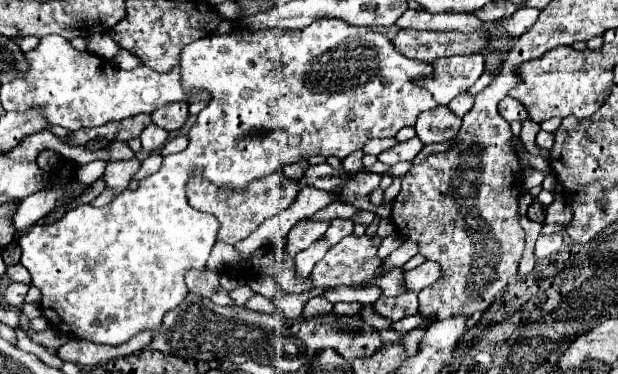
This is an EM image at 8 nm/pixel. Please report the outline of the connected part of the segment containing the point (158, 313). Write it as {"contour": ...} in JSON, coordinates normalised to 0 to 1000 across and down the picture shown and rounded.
{"contour":[[[524,45],[518,56],[508,56],[505,67],[498,67],[495,78],[427,78],[427,83],[405,83],[398,72],[382,78],[375,88],[366,94],[337,94],[330,104],[320,104],[307,120],[301,120],[294,131],[294,233],[301,243],[337,243],[340,249],[340,275],[337,286],[320,307],[317,334],[307,345],[304,356],[304,393],[291,409],[282,414],[269,414],[265,436],[259,447],[259,457],[252,457],[249,468],[236,473],[227,484],[220,511],[201,511],[197,521],[191,521],[188,532],[181,532],[181,543],[168,548],[168,553],[149,553],[149,548],[129,548],[117,564],[110,564],[97,591],[84,596],[84,602],[55,602],[49,612],[49,623],[42,623],[39,634],[32,634],[32,660],[36,660],[36,709],[49,725],[52,735],[52,762],[58,762],[68,778],[68,837],[71,848],[81,858],[81,869],[120,906],[139,906],[149,917],[168,917],[168,922],[197,922],[204,917],[210,901],[217,901],[223,885],[233,880],[259,880],[259,858],[265,848],[269,832],[282,826],[285,816],[291,816],[291,805],[298,799],[298,783],[304,783],[301,757],[298,757],[298,735],[304,719],[330,719],[337,682],[350,650],[350,612],[353,612],[353,591],[337,575],[337,570],[324,570],[317,559],[311,559],[301,537],[301,489],[307,463],[324,463],[327,473],[333,473],[337,484],[350,489],[353,500],[372,500],[372,505],[398,505],[405,484],[421,479],[427,468],[437,468],[443,457],[450,457],[456,441],[463,436],[479,436],[489,425],[498,425],[502,414],[524,414],[524,420],[547,420],[557,425],[566,409],[579,404],[589,393],[592,377],[605,372],[605,366],[641,366],[641,356],[650,340],[670,340],[673,318],[683,297],[689,291],[706,291],[709,275],[702,270],[699,249],[683,233],[673,227],[670,211],[683,211],[699,201],[702,184],[696,168],[686,163],[670,163],[654,152],[650,142],[641,136],[641,126],[634,120],[634,110],[628,99],[621,99],[618,88],[612,88],[602,72],[573,72],[563,67],[560,56],[550,56],[547,45]]]}

